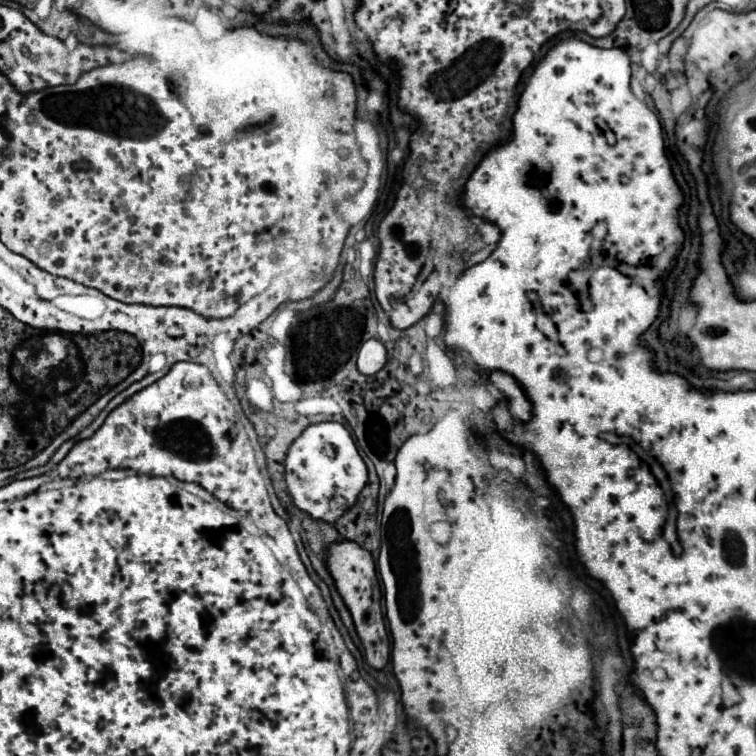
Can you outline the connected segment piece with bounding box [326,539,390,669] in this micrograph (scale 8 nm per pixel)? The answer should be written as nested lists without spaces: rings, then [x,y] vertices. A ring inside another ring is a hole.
[[[340,539],[326,547],[326,565],[328,565],[328,571],[334,579],[334,585],[340,597],[344,599],[354,619],[356,633],[364,645],[364,655],[366,655],[368,665],[374,669],[382,669],[390,659],[390,641],[388,641],[388,633],[384,627],[384,617],[382,617],[382,607],[380,607],[382,593],[380,593],[380,585],[376,579],[372,555],[366,549],[362,549],[356,541]]]

